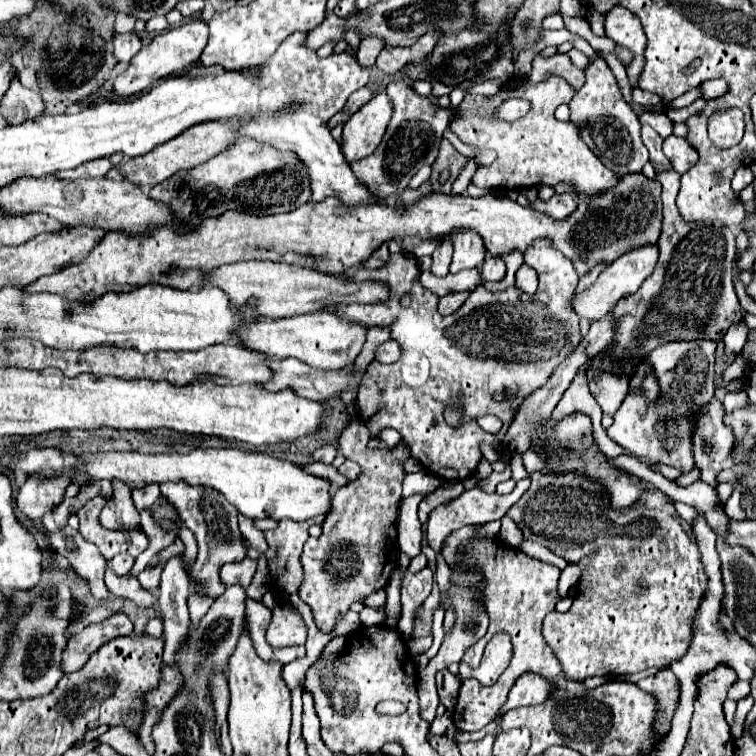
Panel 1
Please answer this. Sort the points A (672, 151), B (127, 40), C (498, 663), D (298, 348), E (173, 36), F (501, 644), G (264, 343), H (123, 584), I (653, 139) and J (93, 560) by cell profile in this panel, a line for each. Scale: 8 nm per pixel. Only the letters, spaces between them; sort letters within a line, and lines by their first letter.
A
B
C F
D G
E
H
I
J

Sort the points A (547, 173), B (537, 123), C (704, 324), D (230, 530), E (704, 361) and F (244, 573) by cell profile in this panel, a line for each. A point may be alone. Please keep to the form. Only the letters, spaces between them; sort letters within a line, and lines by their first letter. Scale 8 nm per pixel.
A B
C
D
E
F

